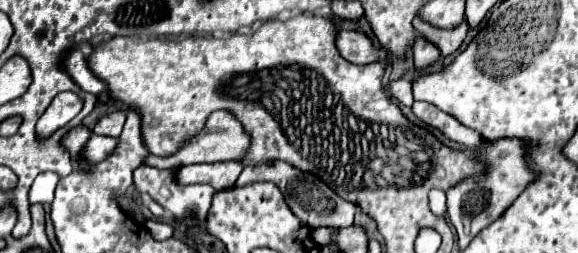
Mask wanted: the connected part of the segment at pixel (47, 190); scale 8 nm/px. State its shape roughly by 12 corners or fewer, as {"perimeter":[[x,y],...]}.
{"perimeter":[[36,176],[30,188],[30,204],[52,204],[58,176]]}

